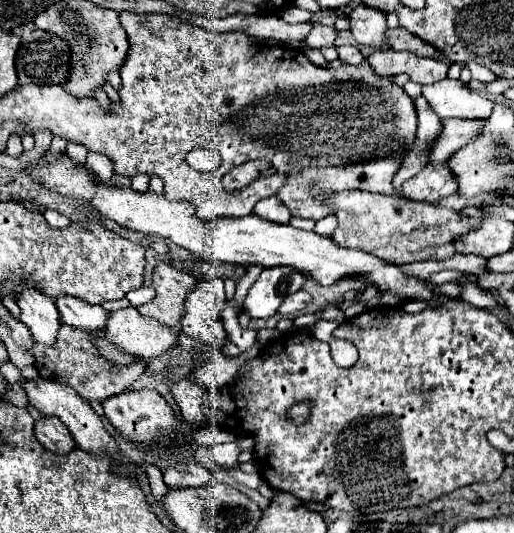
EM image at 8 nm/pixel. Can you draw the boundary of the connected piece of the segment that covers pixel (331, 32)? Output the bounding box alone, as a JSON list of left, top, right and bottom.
[307,21,335,47]

